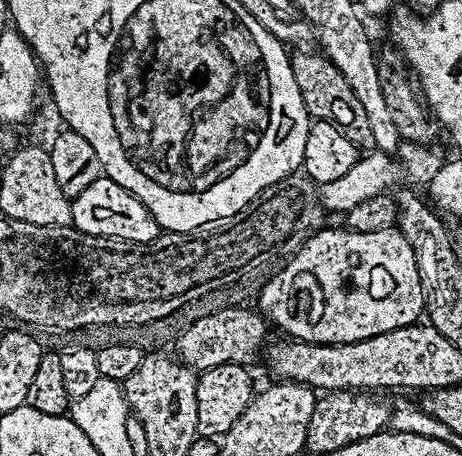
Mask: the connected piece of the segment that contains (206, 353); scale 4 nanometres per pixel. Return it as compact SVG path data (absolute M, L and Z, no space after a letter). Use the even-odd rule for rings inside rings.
M250 306L225 308L216 314L208 314L200 318L200 322L192 322L188 330L176 342L177 355L189 368L201 370L220 366L221 364L249 365L250 359L263 351L262 343L266 340L267 321L261 311ZM254 311L254 312L253 312ZM262 348L262 349L261 349Z

